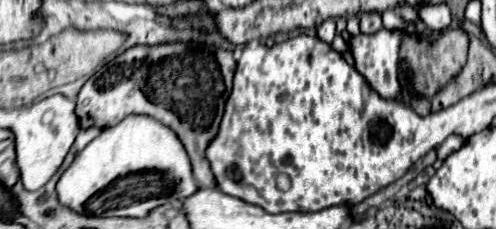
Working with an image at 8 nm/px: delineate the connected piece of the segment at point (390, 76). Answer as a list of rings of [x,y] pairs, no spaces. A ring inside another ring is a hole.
[[[408,21],[404,29],[394,29],[394,31],[382,27],[380,31],[372,33],[372,35],[358,35],[358,37],[350,37],[348,33],[344,35],[344,39],[348,39],[350,45],[352,45],[352,55],[354,55],[358,73],[372,85],[372,89],[378,91],[378,95],[382,99],[396,99],[396,93],[400,93],[400,85],[396,85],[396,69],[398,69],[398,59],[400,59],[400,45],[412,33],[416,33],[414,21]]]

